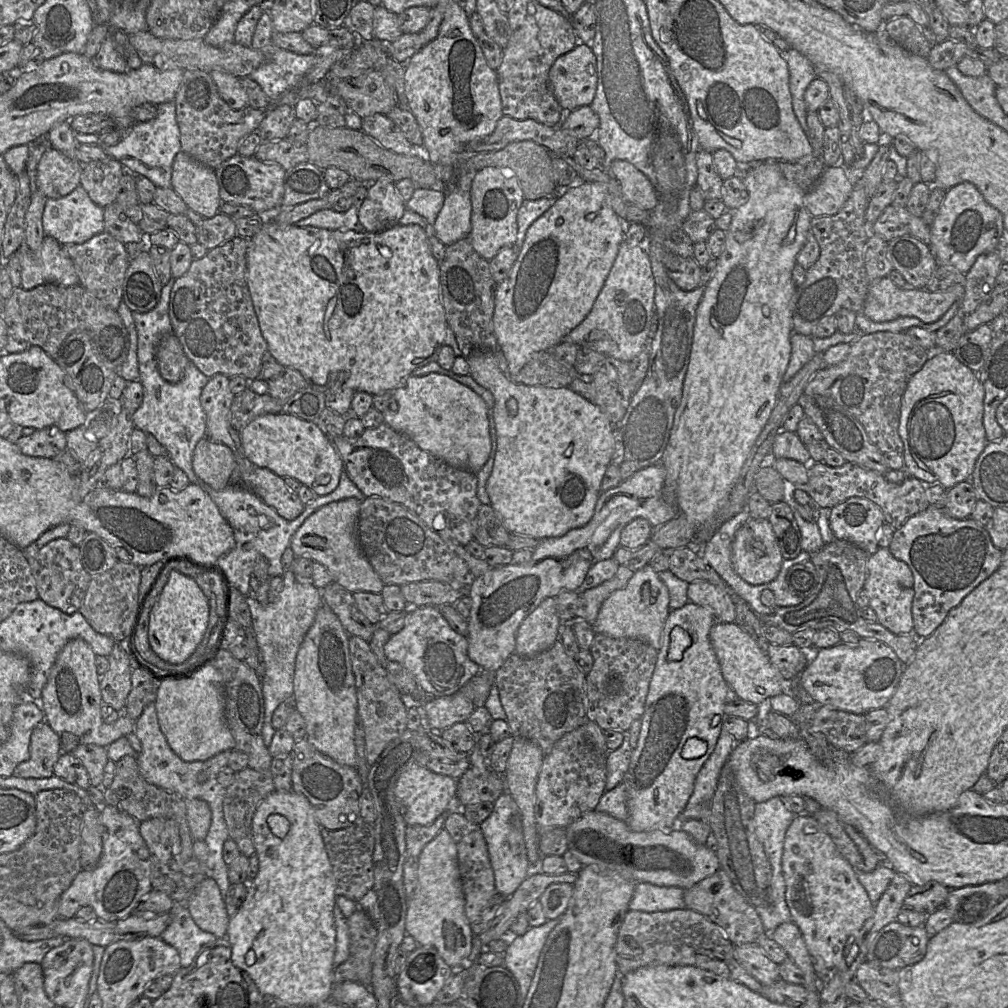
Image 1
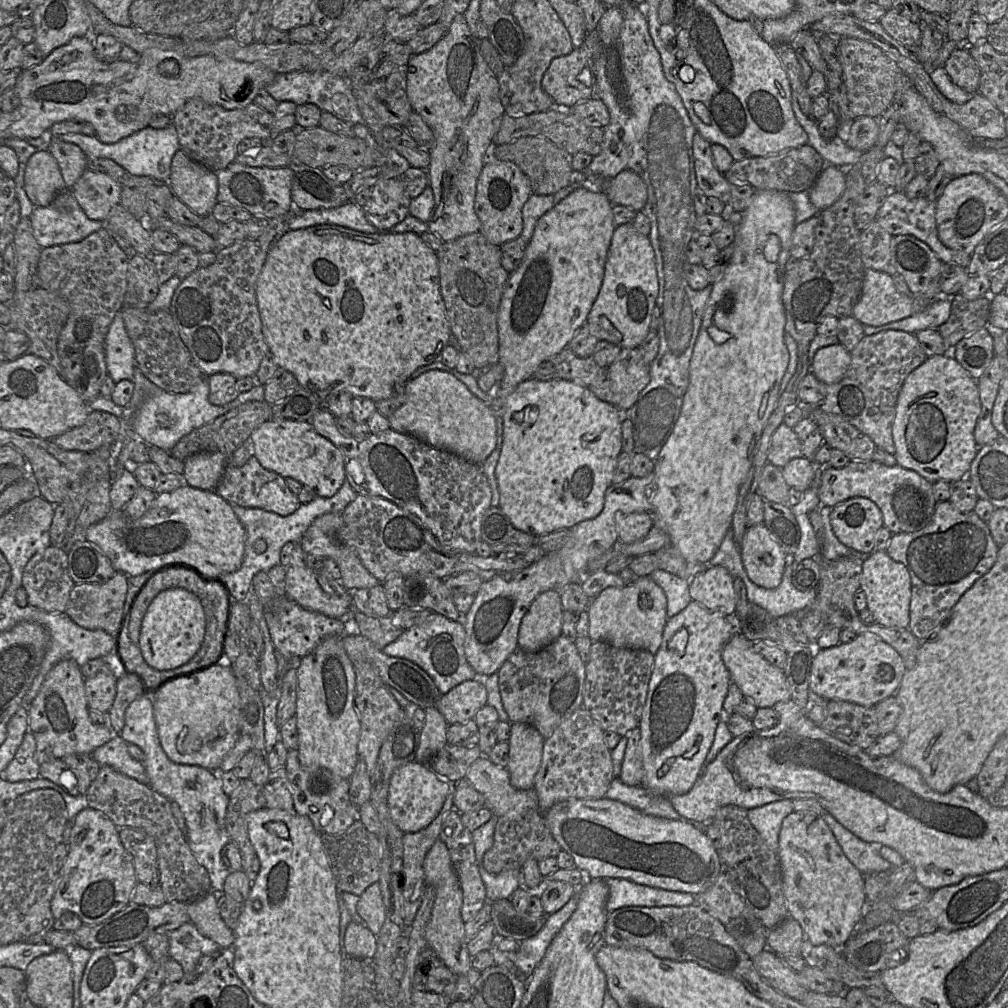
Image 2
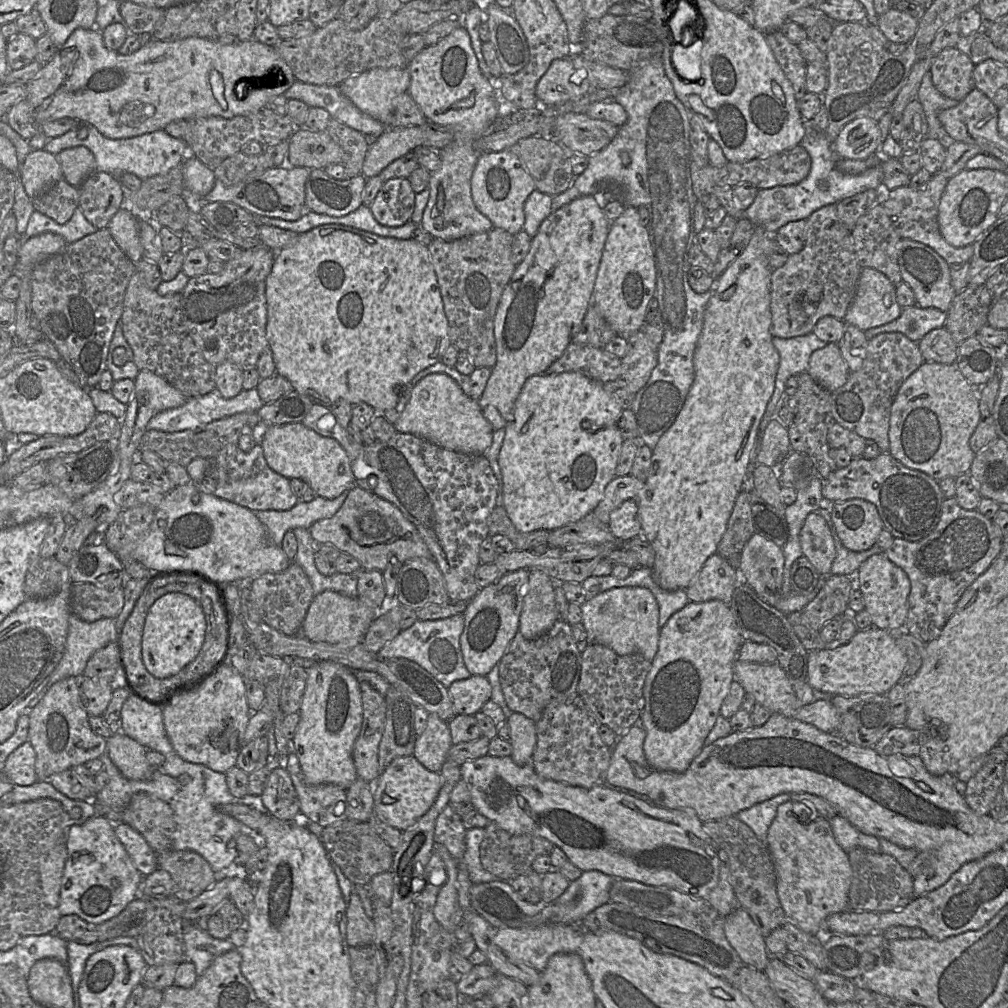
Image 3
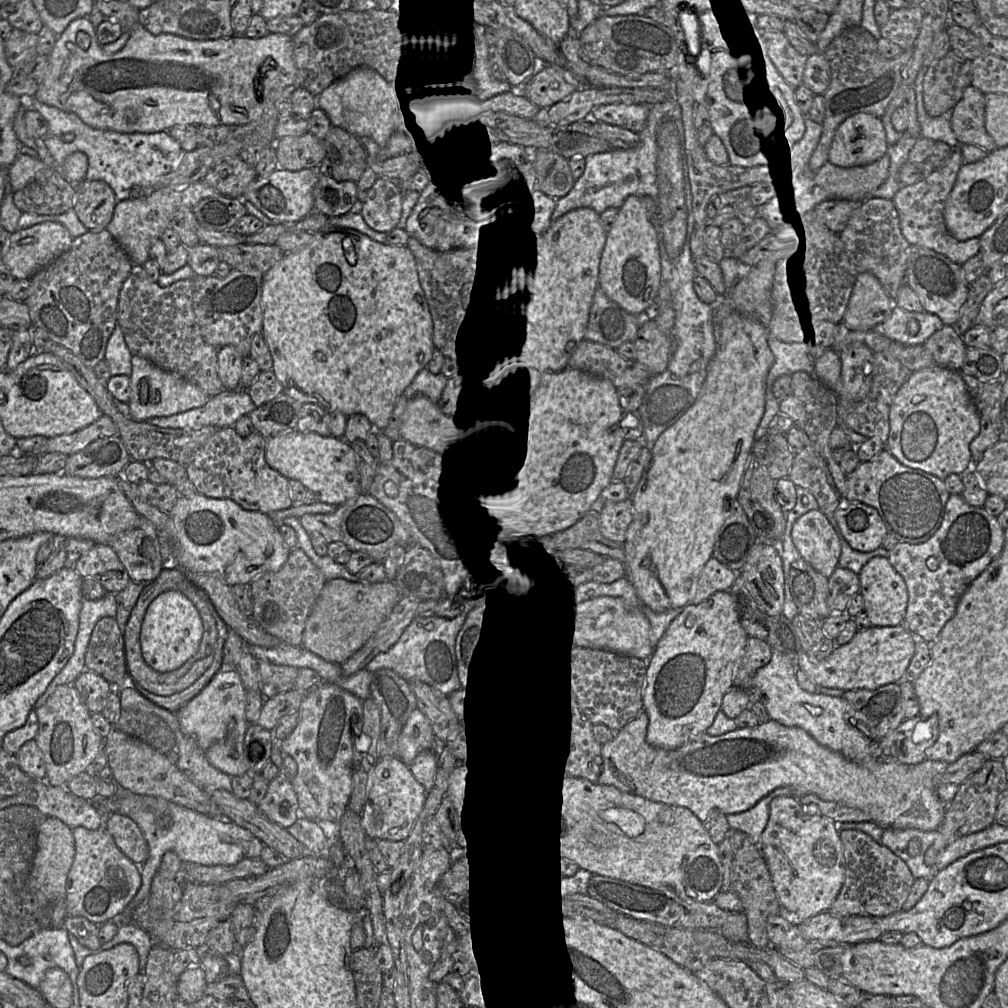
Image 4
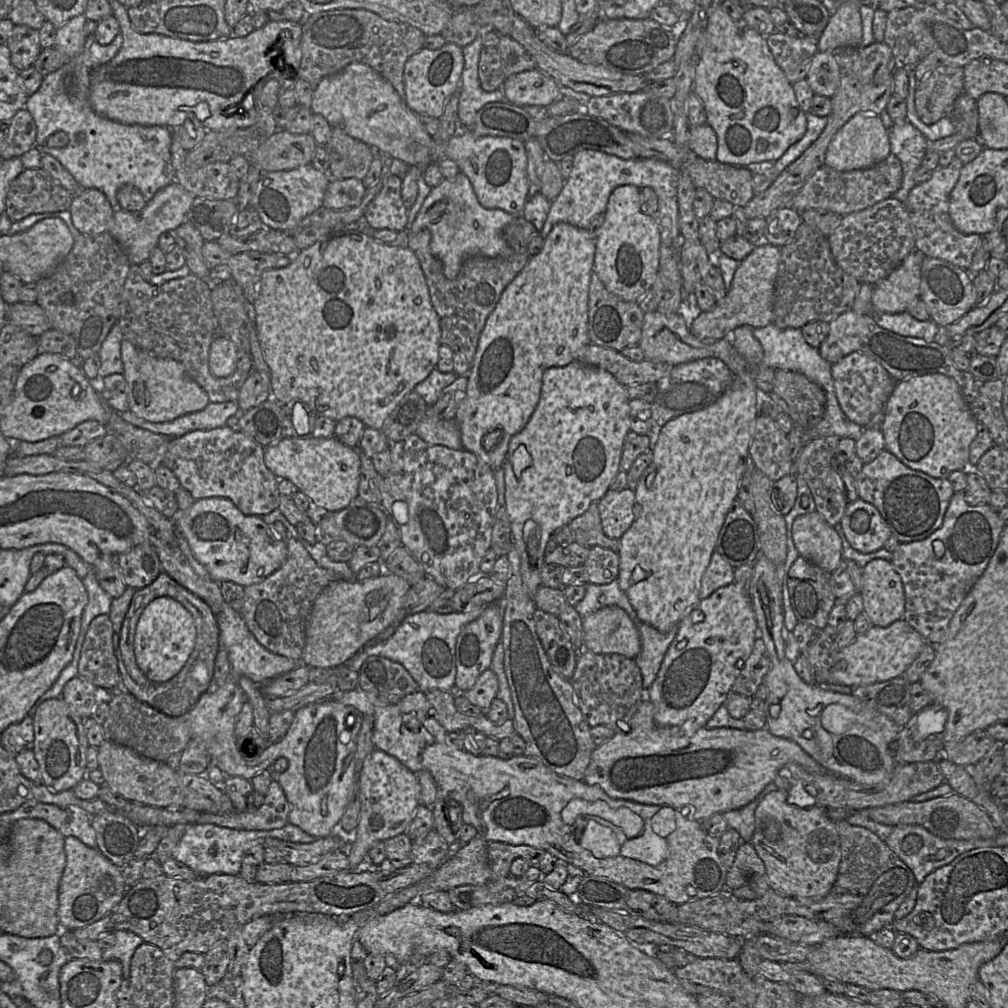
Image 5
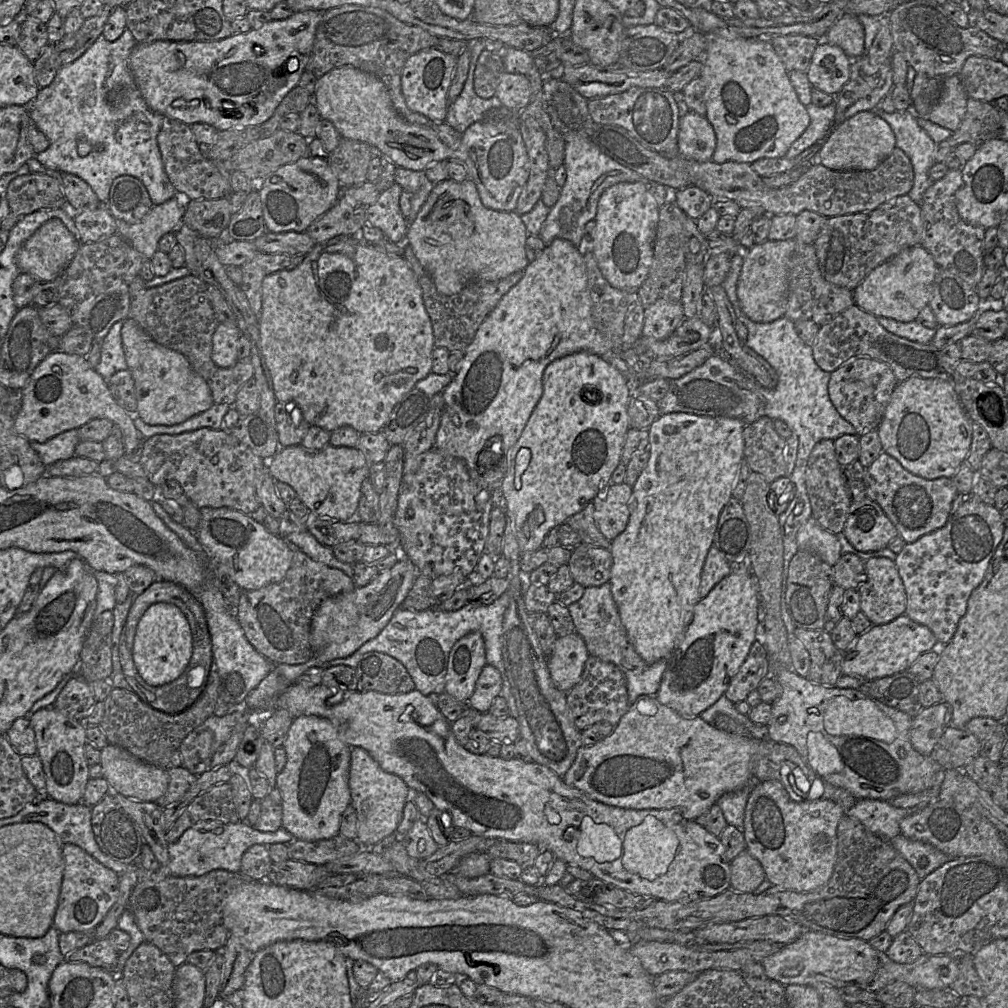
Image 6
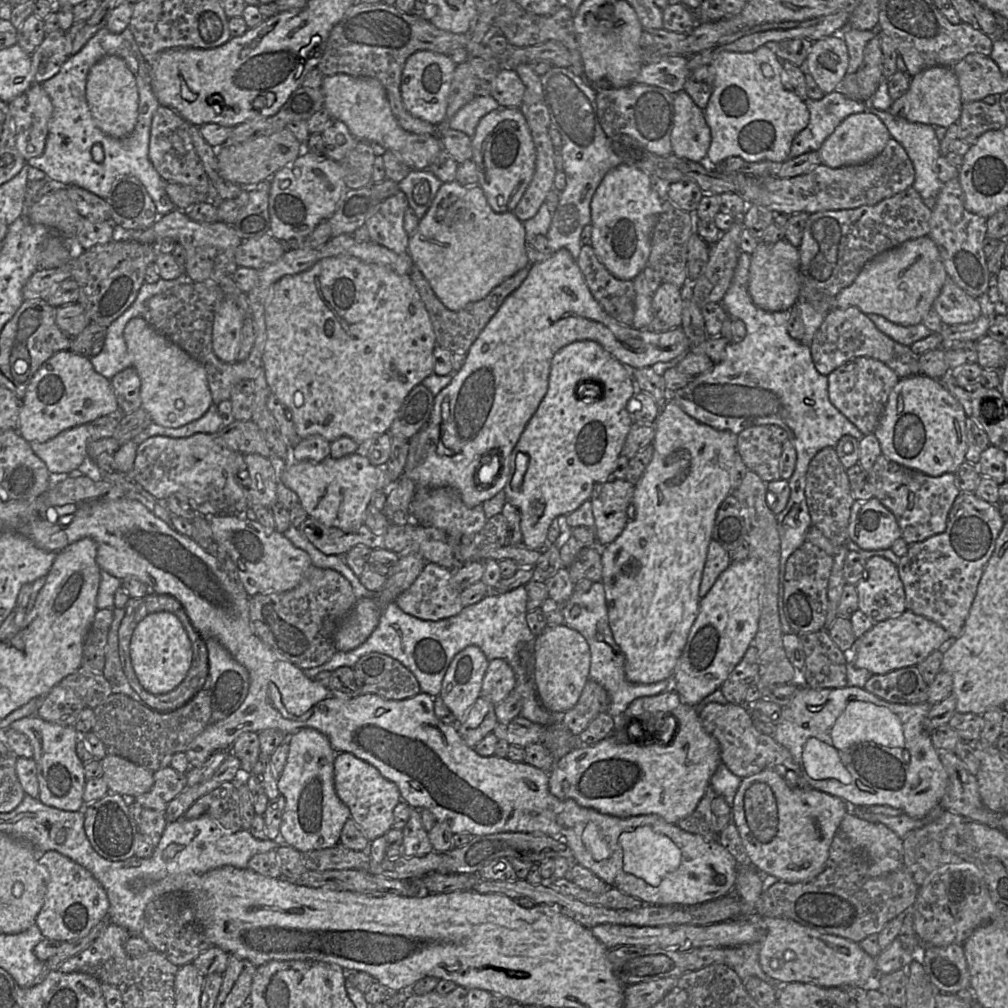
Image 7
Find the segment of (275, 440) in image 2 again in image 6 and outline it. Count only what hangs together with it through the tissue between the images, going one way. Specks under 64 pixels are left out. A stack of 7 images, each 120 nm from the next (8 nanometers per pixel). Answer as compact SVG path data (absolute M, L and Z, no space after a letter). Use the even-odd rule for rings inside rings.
M300 444L281 447L267 462L267 468L276 481L293 488L310 511L340 521L356 516L361 485L370 473L370 463L356 447L330 444L318 451L307 450Z

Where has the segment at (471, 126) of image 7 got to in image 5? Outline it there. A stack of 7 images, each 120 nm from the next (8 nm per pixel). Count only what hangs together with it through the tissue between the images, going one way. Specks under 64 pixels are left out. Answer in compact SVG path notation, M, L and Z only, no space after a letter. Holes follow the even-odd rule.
M480 31L474 41L463 47L464 68L459 83L458 119L461 126L469 125L476 113L487 103L508 102L501 88L487 92L483 90L479 80L479 60L483 44L484 32Z

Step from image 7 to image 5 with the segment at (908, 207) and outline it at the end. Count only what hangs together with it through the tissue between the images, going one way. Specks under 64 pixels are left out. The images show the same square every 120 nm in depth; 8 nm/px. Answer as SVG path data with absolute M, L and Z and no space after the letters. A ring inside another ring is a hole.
M893 197L843 216L828 240L836 263L861 284L875 284L888 277L916 249L906 206Z

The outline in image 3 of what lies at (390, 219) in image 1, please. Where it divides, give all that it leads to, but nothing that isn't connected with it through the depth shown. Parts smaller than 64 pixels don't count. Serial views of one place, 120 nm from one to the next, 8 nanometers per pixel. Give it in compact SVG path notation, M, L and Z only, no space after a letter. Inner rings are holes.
M392 178L382 184L369 208L379 224L400 227L411 219L415 195L409 179Z

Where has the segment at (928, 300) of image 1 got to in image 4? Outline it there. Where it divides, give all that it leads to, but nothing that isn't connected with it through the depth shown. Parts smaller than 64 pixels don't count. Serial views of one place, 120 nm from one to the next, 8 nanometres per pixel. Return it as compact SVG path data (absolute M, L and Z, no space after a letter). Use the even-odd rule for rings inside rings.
M859 273L842 323L849 330L873 330L890 316L894 306L877 277Z

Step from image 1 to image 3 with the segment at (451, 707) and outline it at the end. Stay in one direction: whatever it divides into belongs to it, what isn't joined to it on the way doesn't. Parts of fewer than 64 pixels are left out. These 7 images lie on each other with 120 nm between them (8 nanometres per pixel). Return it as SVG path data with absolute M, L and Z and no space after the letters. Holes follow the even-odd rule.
M471 675L448 688L456 715L475 715L491 699L492 686L486 676Z

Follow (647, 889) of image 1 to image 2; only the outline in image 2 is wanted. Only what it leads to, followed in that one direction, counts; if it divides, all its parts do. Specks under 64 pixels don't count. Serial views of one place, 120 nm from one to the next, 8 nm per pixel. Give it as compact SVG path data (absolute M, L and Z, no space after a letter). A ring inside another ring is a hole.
M608 878L605 881L609 887L608 913L626 906L683 907L696 903L696 896L689 893L642 885L622 878Z

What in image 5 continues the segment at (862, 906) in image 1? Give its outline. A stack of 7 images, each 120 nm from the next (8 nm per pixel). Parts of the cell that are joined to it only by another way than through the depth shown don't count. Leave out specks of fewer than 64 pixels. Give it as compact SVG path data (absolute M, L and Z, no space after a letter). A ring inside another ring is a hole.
M781 790L768 793L755 810L755 831L750 843L764 862L770 890L781 896L800 900L820 900L831 891L841 862L841 847L836 822L828 816L827 808L800 808L787 802Z

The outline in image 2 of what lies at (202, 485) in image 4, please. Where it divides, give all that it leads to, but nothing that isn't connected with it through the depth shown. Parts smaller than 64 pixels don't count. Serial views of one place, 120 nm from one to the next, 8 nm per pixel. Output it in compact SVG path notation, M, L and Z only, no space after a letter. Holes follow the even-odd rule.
M254 455L241 467L228 464L215 492L229 504L245 508L260 508L281 516L292 514L302 504L287 486L285 478L264 468Z

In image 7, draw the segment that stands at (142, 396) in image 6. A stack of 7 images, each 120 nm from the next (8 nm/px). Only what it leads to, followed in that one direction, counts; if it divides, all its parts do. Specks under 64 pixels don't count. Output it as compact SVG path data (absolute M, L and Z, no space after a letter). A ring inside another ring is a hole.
M142 317L128 321L124 328L124 339L132 367L141 381L141 407L148 412L154 423L177 428L206 413L213 401L206 372L201 363L152 328Z

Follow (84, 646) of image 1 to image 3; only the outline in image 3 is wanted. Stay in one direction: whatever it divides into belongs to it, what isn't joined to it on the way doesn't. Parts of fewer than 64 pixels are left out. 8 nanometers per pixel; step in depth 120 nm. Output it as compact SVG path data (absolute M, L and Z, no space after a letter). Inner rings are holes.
M84 675L70 676L50 686L44 698L29 714L29 742L36 753L35 770L38 780L44 776L85 764L106 752L107 738L97 734L90 725L90 716L82 702Z

